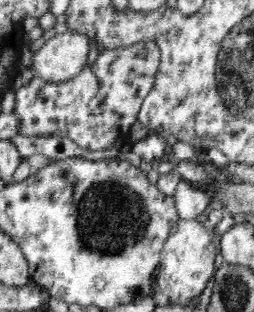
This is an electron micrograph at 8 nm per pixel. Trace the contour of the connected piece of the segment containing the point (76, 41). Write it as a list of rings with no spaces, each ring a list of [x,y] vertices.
[[[73,31],[53,35],[32,57],[36,75],[51,83],[75,78],[88,65],[90,40],[84,33]]]

